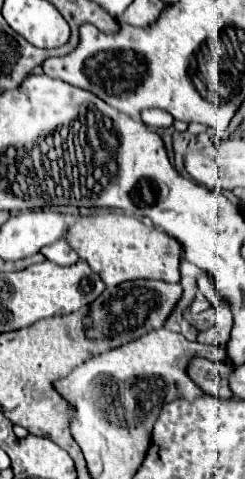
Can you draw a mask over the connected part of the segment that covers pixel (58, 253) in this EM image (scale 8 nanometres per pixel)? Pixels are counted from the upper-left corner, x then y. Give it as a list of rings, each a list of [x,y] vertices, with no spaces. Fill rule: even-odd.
[[[61,238],[61,240],[55,242],[55,244],[49,244],[49,246],[41,248],[41,254],[43,254],[47,260],[53,260],[53,262],[57,262],[57,264],[61,264],[61,266],[71,266],[73,262],[79,260],[77,252],[67,244],[65,238]]]

